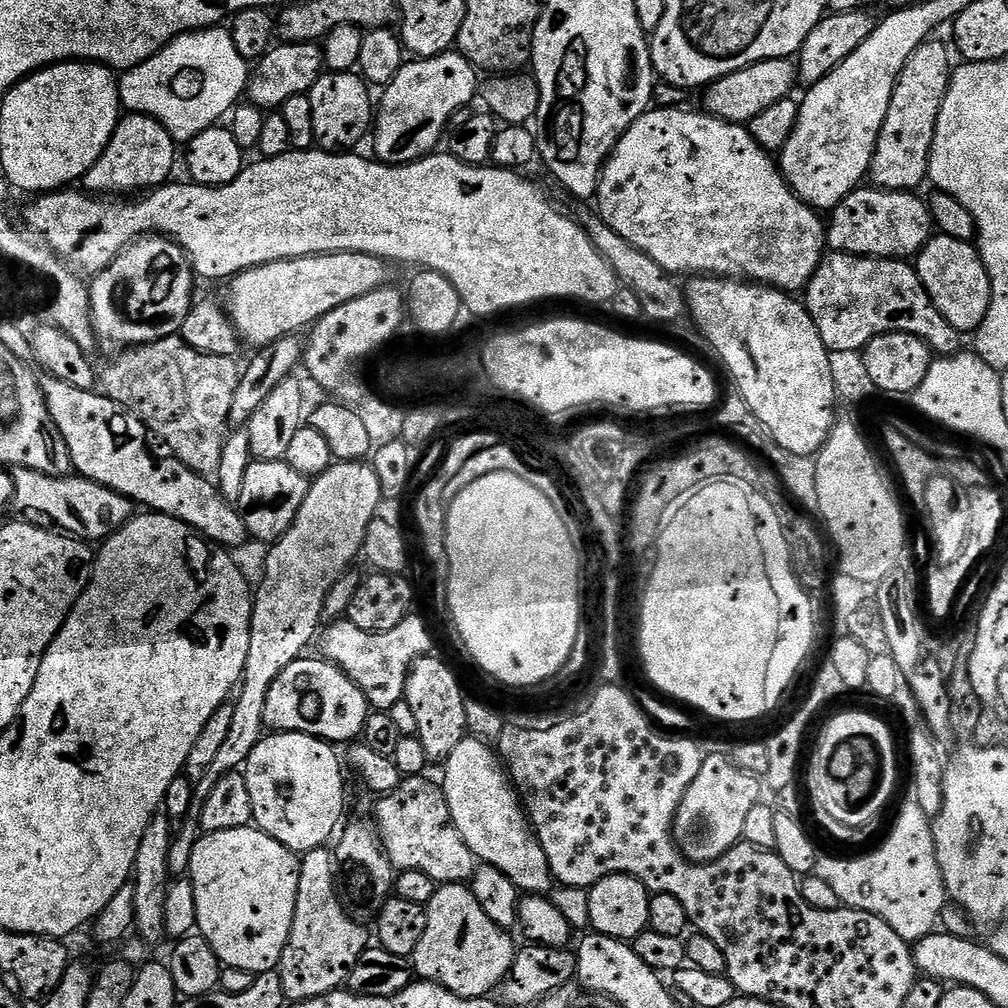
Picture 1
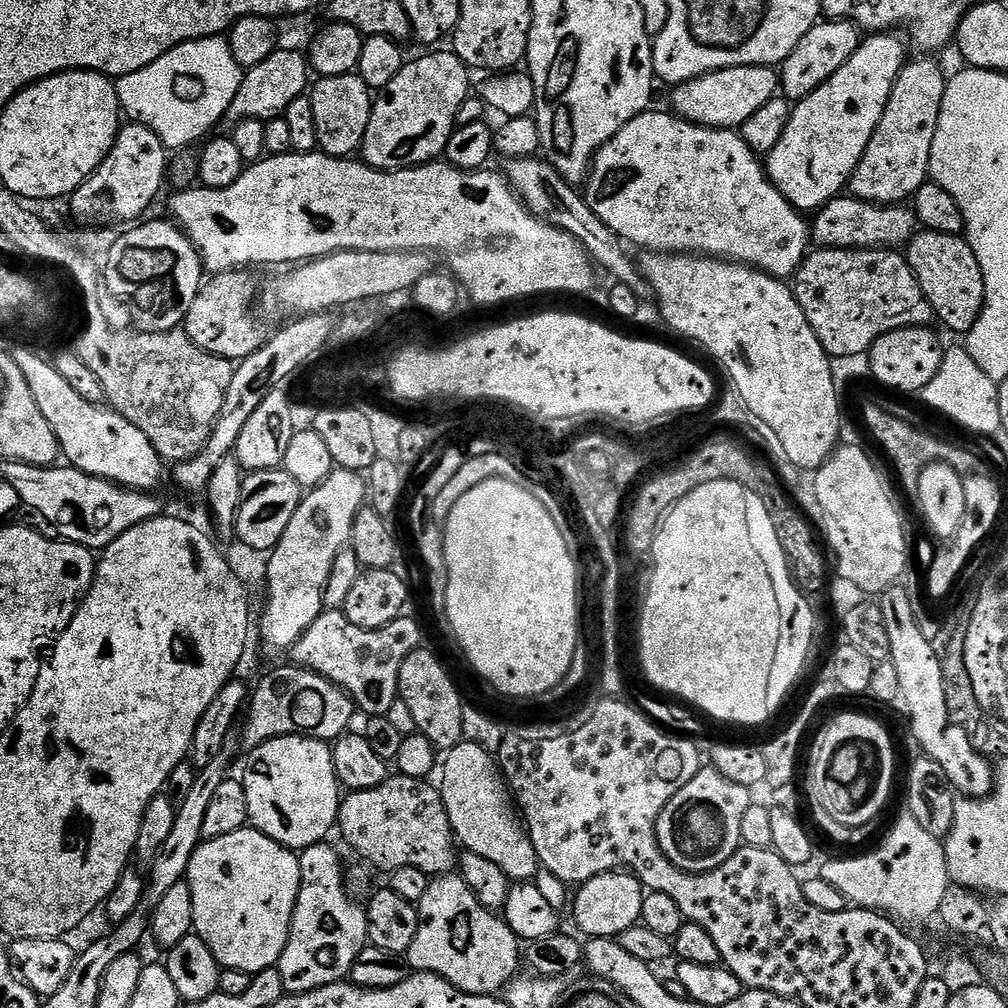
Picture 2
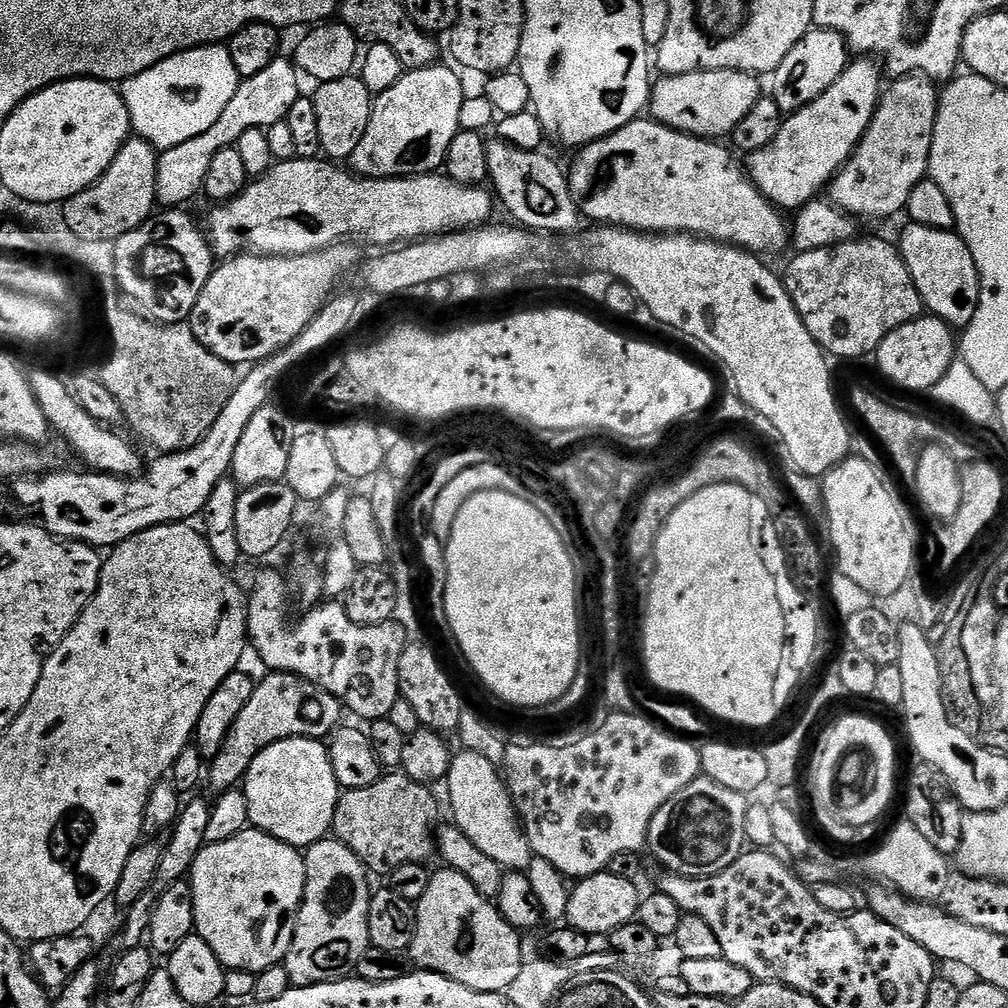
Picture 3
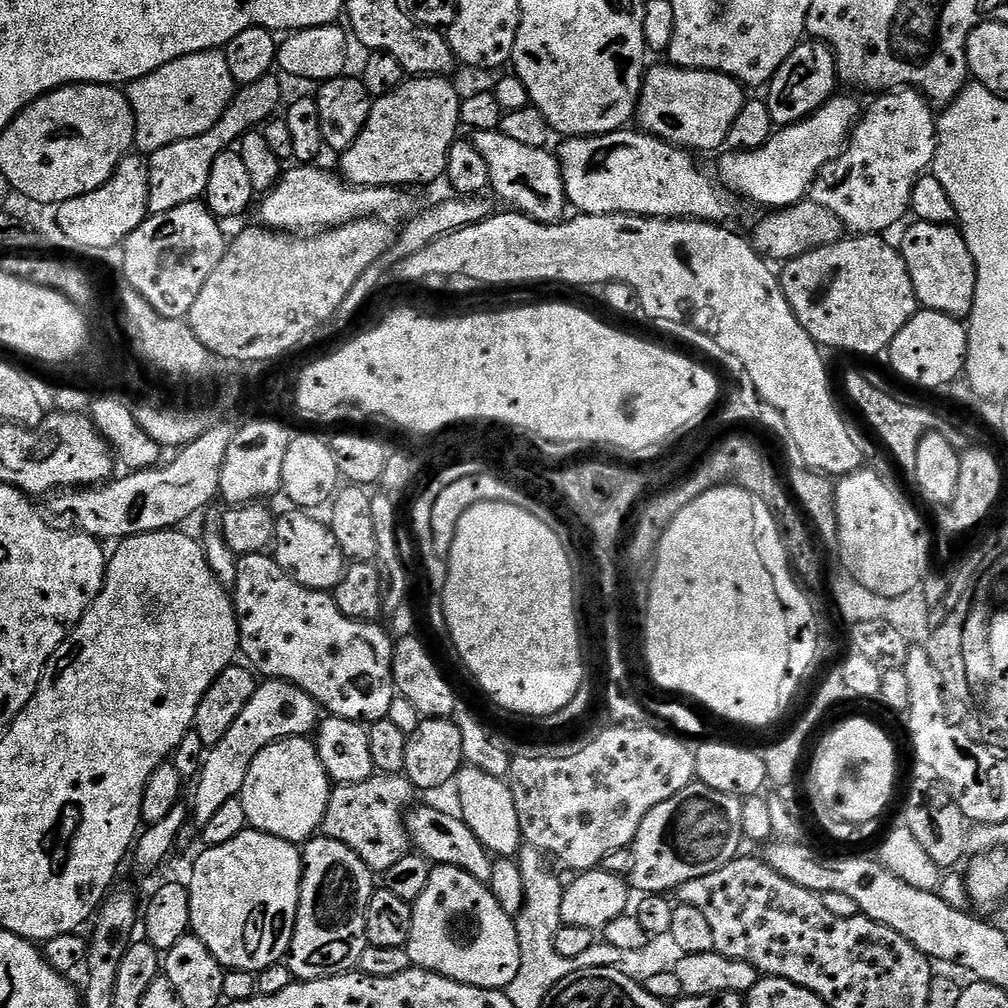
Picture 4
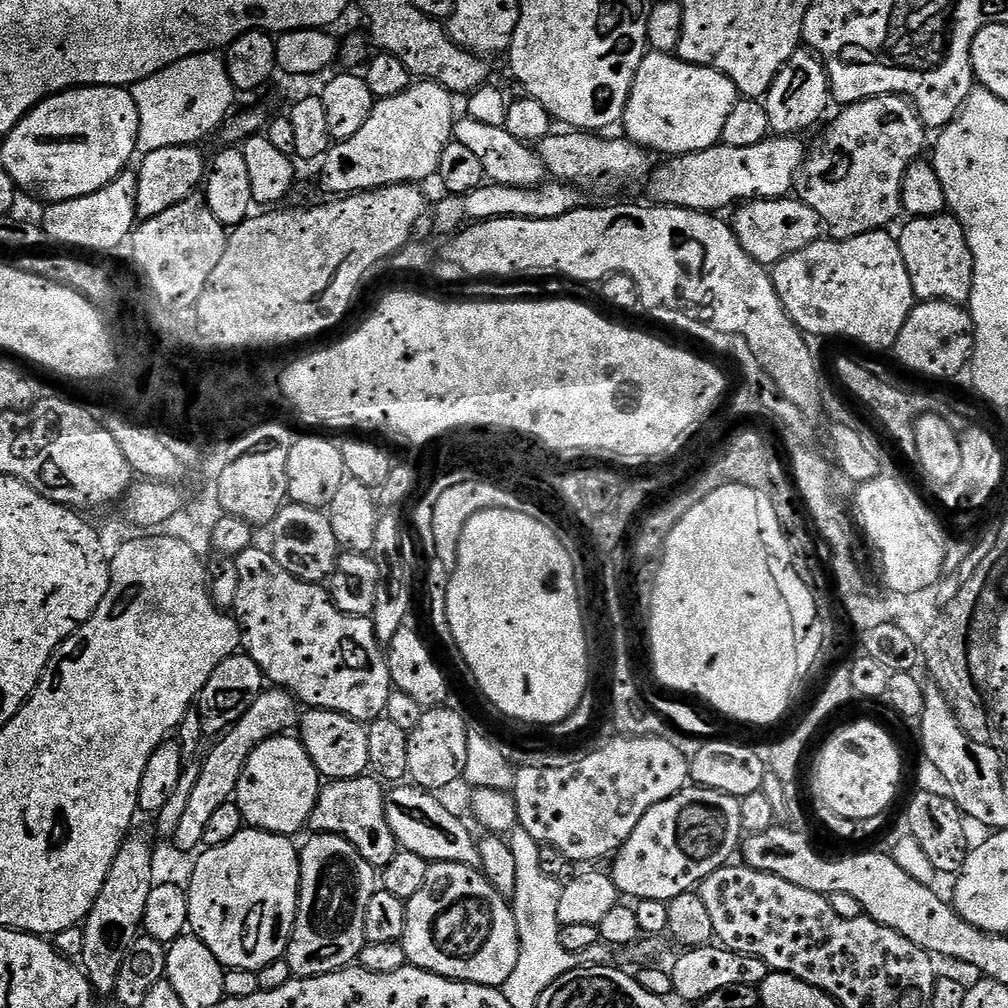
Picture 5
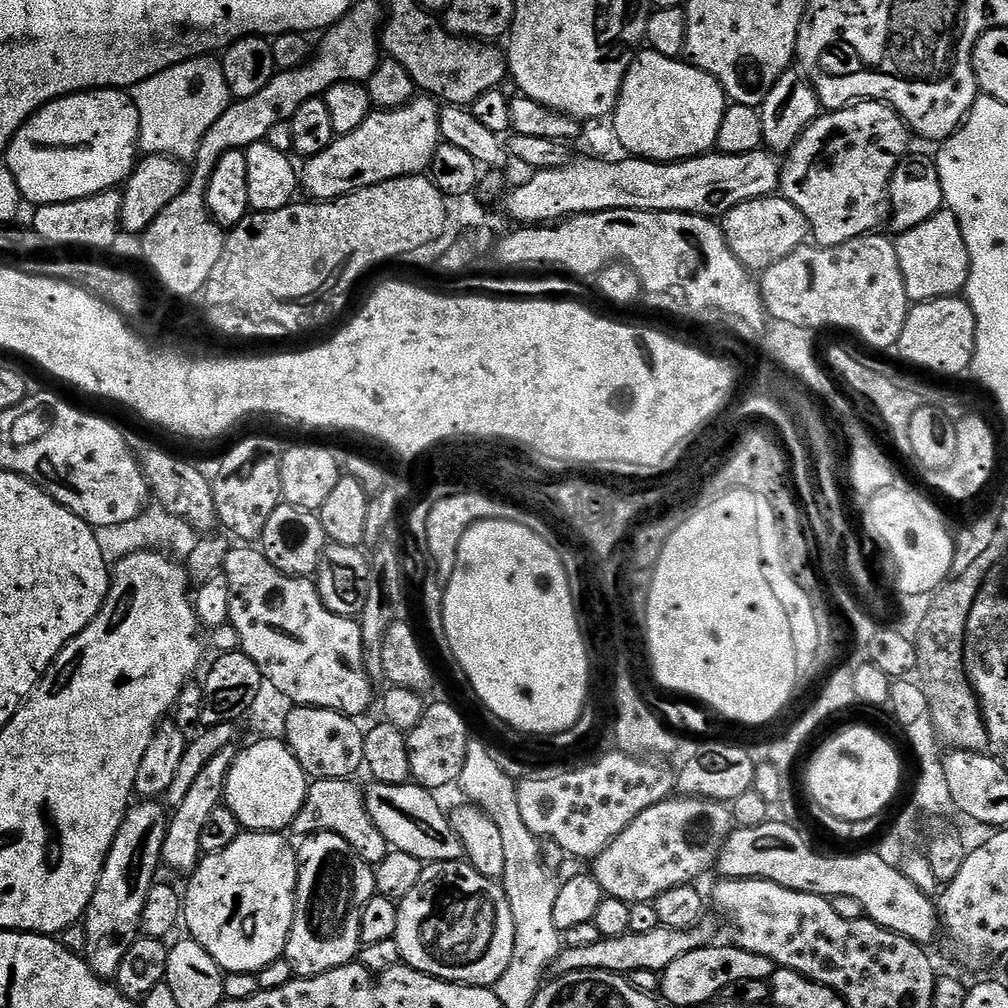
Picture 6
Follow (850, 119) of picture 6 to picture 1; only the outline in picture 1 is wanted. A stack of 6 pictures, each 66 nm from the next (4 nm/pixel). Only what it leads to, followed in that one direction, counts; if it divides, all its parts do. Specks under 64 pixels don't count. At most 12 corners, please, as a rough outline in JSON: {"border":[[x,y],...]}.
{"border":[[925,40],[896,80],[868,176],[888,192],[928,180],[954,71]]}

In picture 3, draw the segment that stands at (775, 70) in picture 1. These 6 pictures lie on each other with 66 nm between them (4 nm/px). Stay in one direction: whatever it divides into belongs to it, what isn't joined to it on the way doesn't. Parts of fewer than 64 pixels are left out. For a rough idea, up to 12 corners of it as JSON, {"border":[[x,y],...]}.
{"border":[[751,72],[661,75],[651,119],[719,141],[762,95]]}

